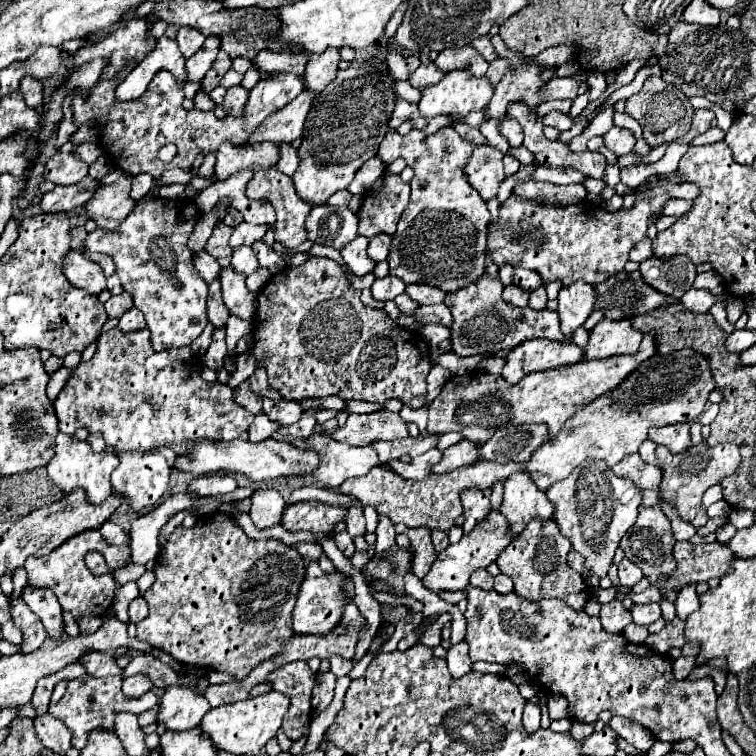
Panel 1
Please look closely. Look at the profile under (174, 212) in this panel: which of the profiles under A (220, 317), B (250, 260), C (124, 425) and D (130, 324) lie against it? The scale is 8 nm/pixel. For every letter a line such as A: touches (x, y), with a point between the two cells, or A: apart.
A: touches (205, 304)
B: apart
C: touches (161, 350)
D: touches (142, 314)

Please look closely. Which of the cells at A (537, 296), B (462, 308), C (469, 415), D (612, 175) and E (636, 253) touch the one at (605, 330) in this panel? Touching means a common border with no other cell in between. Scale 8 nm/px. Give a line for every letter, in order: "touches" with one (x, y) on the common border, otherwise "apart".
A: apart
B: touches (587, 340)
C: touches (617, 354)
D: apart
E: apart

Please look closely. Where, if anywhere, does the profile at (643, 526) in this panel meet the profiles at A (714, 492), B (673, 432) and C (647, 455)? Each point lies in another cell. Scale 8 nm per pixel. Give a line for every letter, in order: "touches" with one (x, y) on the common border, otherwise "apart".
A: apart
B: apart
C: apart

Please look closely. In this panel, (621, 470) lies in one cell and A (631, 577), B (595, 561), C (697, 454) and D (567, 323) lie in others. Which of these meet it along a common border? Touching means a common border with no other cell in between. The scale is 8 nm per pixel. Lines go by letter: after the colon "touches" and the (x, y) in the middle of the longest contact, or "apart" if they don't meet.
A: apart
B: touches (626, 478)
C: touches (661, 476)
D: apart

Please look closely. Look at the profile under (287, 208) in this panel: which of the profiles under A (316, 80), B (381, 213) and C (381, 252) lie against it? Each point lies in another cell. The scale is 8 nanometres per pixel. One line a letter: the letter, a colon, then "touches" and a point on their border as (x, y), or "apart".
A: apart
B: apart
C: apart

